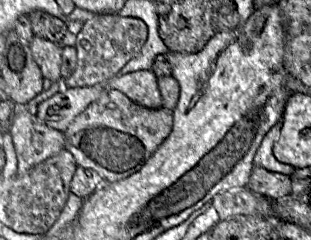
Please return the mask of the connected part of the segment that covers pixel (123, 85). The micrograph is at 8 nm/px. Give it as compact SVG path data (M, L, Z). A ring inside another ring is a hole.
M138 70L124 75L117 74L105 83L109 89L116 89L133 102L150 109L162 108L162 97L158 78L152 70Z

